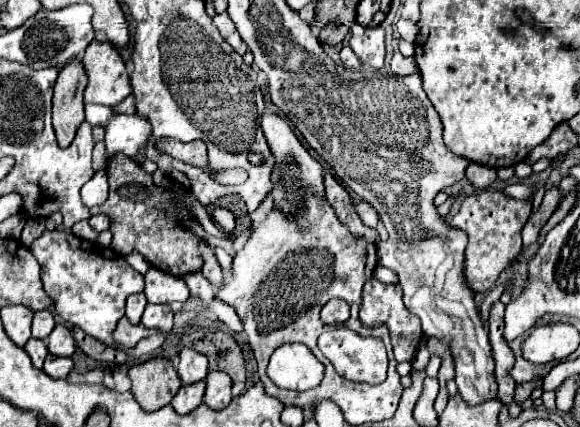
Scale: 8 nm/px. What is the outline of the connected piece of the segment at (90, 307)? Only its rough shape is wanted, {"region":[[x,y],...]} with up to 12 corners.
{"region":[[68,232],[30,252],[56,314],[114,344],[144,278],[124,256]]}

